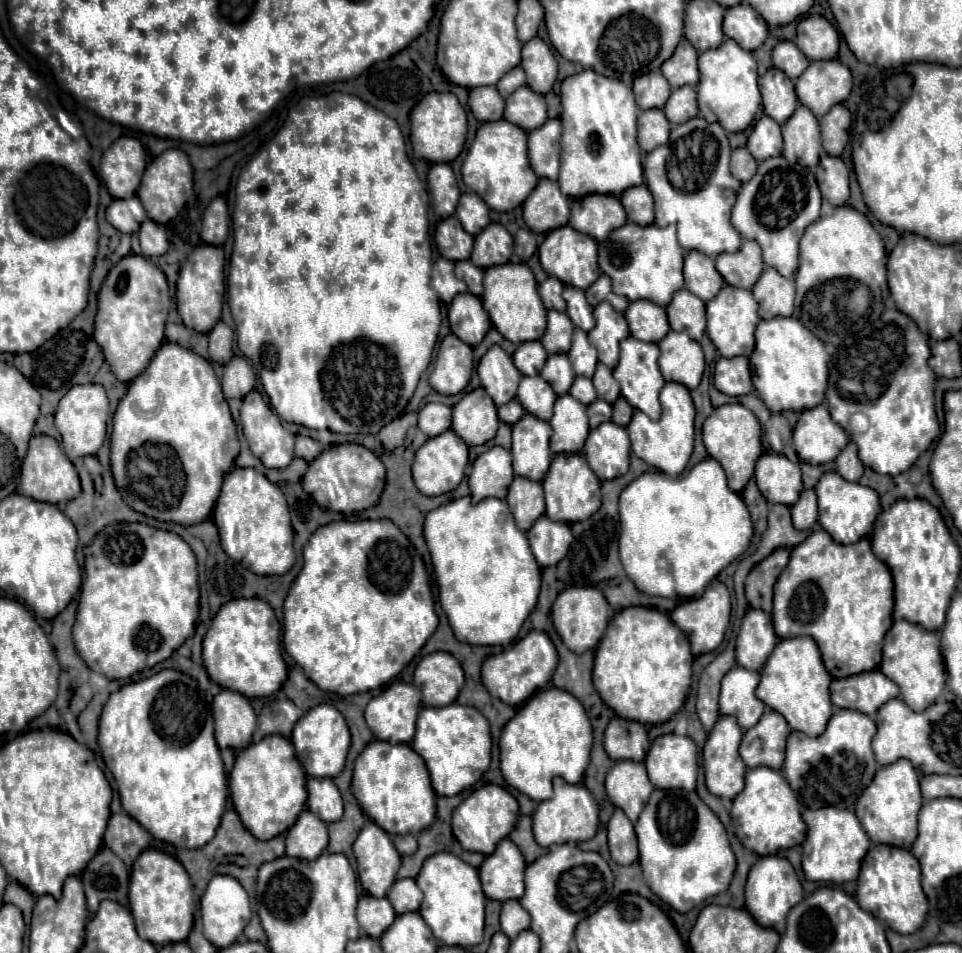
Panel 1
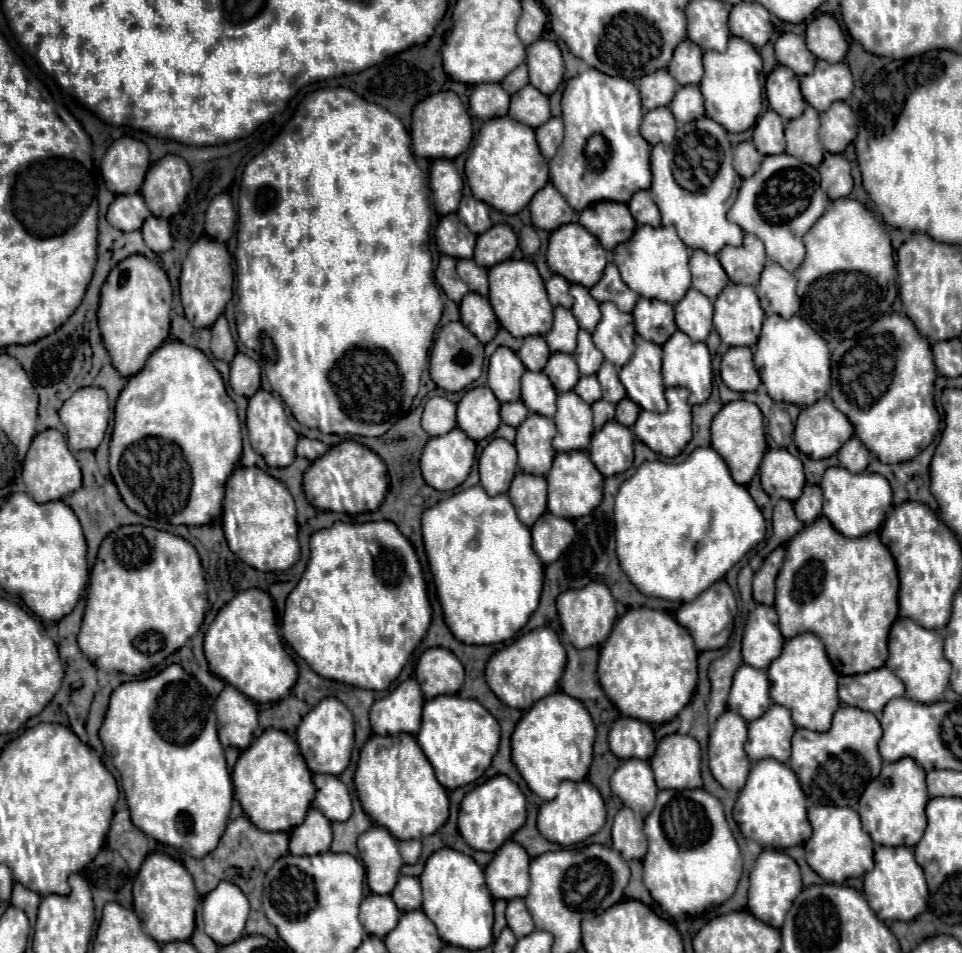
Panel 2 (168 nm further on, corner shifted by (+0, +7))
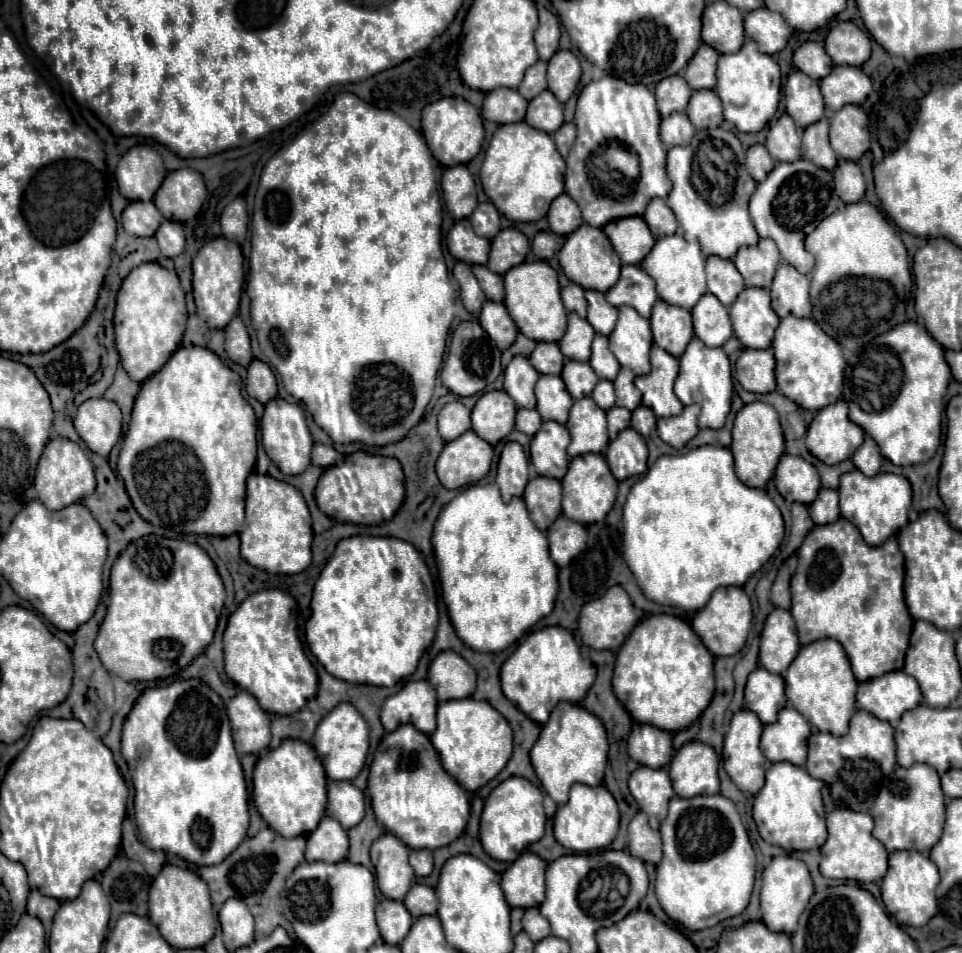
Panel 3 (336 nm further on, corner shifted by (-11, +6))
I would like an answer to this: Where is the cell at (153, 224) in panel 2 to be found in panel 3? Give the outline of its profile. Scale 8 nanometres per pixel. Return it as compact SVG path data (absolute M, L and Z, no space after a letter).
M165 220L159 226L155 240L159 242L163 256L167 256L167 258L175 258L185 250L185 234L183 234L183 226L179 222Z

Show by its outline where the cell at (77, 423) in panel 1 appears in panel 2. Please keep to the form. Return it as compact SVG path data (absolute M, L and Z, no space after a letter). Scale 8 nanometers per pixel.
M78 389L60 409L60 421L68 431L68 447L72 451L96 451L108 429L108 397L104 389Z

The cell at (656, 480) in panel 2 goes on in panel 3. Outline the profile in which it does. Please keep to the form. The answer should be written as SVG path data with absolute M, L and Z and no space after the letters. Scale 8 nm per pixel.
M699 446L699 448L695 448L695 450L687 452L687 454L681 454L681 456L661 456L661 458L657 458L657 462L647 470L647 474L633 484L633 488L631 488L629 496L627 496L625 508L623 508L623 526L625 526L623 558L625 558L627 566L631 568L639 588L643 590L643 594L653 602L677 606L677 608L683 608L683 610L689 610L689 612L701 610L701 606L705 606L705 602L709 600L711 592L717 586L729 586L729 584L731 586L743 586L747 582L747 578L753 572L757 572L771 558L771 554L777 550L777 546L781 544L783 534L785 534L785 526L783 526L783 518L781 518L779 508L773 504L773 500L767 496L765 490L749 488L735 476L731 450L721 448L721 446Z

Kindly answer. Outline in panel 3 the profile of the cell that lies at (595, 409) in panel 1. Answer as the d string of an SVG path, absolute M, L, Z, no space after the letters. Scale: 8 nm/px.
M613 406L607 410L607 424L609 424L609 438L613 440L621 430L625 430L629 426L629 418L631 412L619 406Z

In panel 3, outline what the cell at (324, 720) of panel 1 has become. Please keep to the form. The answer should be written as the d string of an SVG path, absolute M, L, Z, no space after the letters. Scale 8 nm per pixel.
M341 702L327 716L323 716L323 720L319 722L315 736L313 736L313 748L325 766L327 778L353 780L365 766L365 758L369 752L367 722L361 718L361 714L357 712L357 708L353 704Z

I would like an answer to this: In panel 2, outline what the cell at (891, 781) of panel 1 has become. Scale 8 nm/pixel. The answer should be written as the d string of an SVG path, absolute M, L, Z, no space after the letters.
M904 757L896 763L886 763L882 773L870 781L864 795L860 797L862 809L858 809L862 825L866 833L870 833L872 841L884 847L914 847L926 829L926 773L924 769L910 757Z

